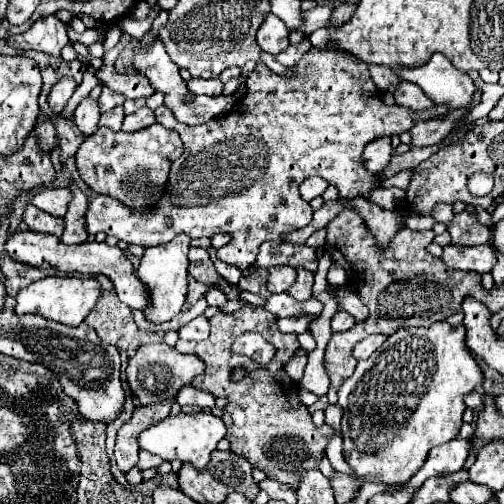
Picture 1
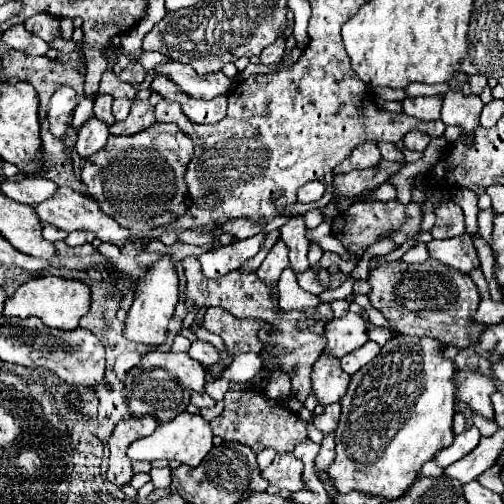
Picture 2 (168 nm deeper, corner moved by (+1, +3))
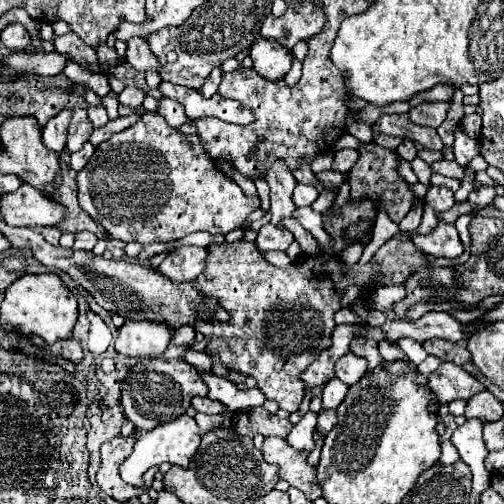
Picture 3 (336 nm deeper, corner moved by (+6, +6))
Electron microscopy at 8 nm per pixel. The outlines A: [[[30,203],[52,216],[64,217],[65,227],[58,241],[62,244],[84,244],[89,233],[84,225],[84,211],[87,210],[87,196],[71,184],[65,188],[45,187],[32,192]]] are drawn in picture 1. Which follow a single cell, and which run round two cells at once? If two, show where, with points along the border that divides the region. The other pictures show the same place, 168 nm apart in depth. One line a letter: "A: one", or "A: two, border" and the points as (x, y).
A: two, border (69, 187), (68, 189), (72, 197), (64, 216)

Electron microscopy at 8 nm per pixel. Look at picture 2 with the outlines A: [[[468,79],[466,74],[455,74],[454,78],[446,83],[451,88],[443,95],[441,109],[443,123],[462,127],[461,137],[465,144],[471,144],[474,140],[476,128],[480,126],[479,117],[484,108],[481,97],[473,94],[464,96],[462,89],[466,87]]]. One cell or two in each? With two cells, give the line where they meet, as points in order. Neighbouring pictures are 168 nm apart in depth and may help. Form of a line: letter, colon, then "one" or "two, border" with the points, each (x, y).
A: one

